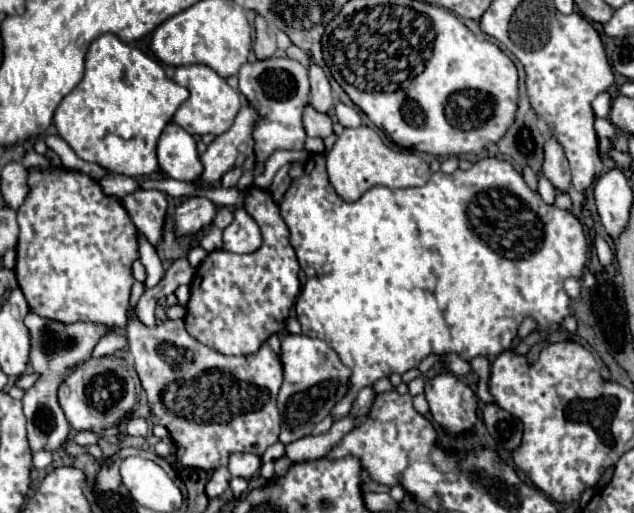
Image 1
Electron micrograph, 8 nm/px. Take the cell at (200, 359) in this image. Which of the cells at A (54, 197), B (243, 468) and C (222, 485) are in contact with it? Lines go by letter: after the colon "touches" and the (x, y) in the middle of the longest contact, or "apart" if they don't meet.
A: touches (127, 307)
B: touches (241, 452)
C: touches (218, 467)

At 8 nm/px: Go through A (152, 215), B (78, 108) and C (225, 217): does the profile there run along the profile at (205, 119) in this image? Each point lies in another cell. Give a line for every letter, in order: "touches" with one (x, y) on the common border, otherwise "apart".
A: apart
B: touches (185, 100)
C: apart

